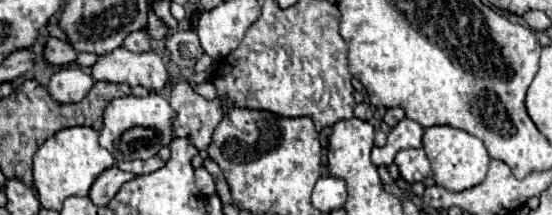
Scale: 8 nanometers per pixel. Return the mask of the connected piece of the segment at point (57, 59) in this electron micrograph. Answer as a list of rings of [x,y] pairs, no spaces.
[[[53,37],[47,41],[43,55],[51,65],[59,65],[59,67],[71,65],[77,59],[77,51],[73,51],[69,43],[61,43],[59,39],[53,39]]]

